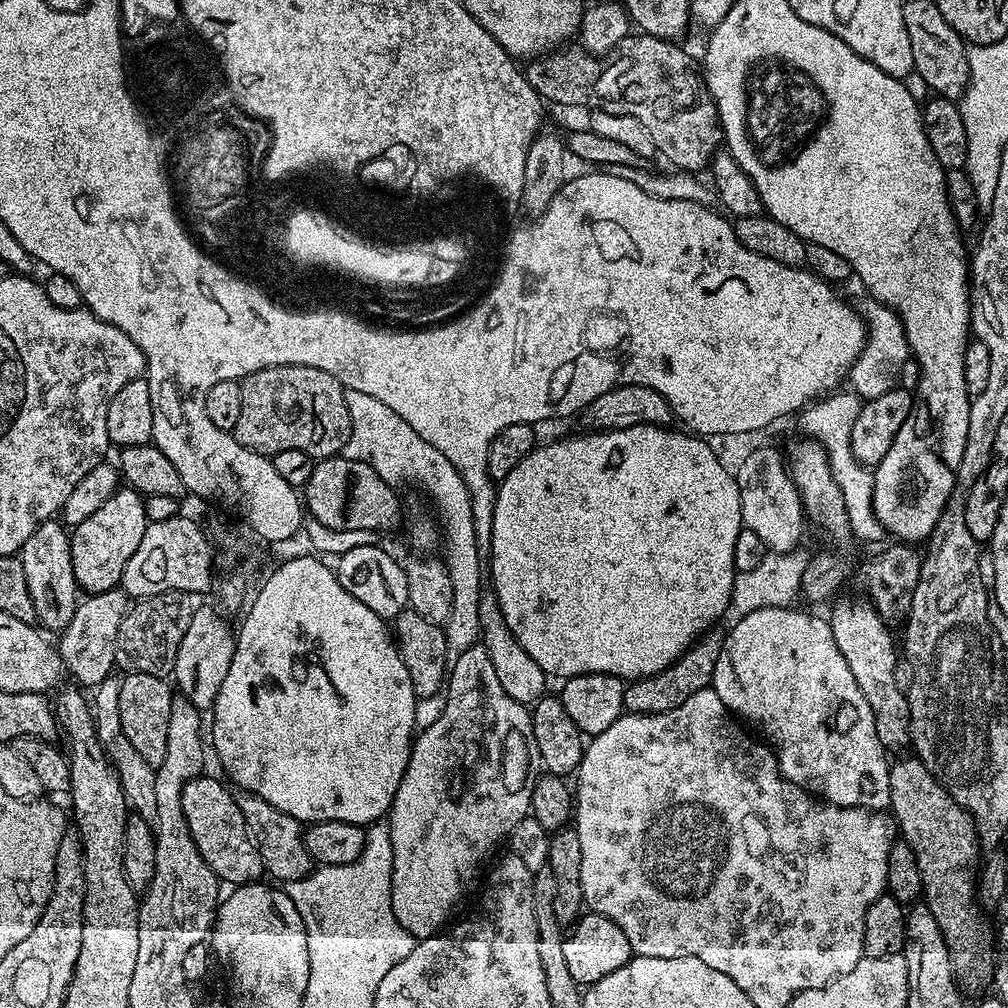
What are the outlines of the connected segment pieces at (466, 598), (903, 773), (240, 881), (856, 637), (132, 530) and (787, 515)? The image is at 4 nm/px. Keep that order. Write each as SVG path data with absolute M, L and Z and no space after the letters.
M347 389L344 393L346 406L350 410L350 438L346 442L343 455L351 460L366 462L377 472L382 479L387 480L389 484L399 485L399 480L405 480L408 484L417 484L422 491L428 495L430 503L436 507L435 519L438 521L438 527L442 533L442 559L448 573L450 574L450 583L454 585L454 603L450 606L448 619L444 621L444 637L448 643L448 655L455 658L461 656L471 644L477 643L481 639L480 619L478 618L478 606L480 605L480 593L482 585L480 579L485 579L486 572L480 569L480 560L482 554L476 545L476 535L474 534L474 510L470 510L470 490L466 490L466 482L462 482L462 474L454 470L454 465L438 451L435 446L430 446L426 438L422 438L414 431L414 426L406 426L406 422L386 402L378 402L378 398L370 398L370 394L362 394L362 390Z
M909 754L890 764L890 812L903 843L914 850L922 874L922 903L934 914L950 950L950 962L963 991L980 992L992 983L994 940L980 921L977 901L982 845L971 814L926 770L919 756Z
M208 775L195 776L184 788L184 817L188 819L188 829L192 831L202 858L206 858L217 880L225 885L232 884L231 886L255 885L259 881L256 879L265 875L260 851L256 848L255 840L248 834L233 789L227 783L219 784L214 777Z
M867 599L839 600L831 605L830 623L834 642L838 642L838 650L842 650L842 658L846 658L846 666L850 666L854 682L858 682L858 690L862 690L866 702L870 702L874 726L878 730L878 742L882 742L885 750L907 749L912 738L910 706L902 680L896 677L897 641L896 644L892 641L887 628L889 625Z
M120 486L114 495L102 502L102 506L98 506L98 510L94 510L94 514L90 514L90 518L75 525L70 532L70 558L74 562L77 589L97 596L117 587L126 570L126 562L130 562L134 550L138 550L142 543L142 534L146 534L148 523L144 497L134 488Z
M756 448L740 464L740 469L735 469L736 485L740 495L740 505L742 506L743 527L754 530L758 538L771 551L791 552L797 547L800 535L804 532L806 517L804 515L804 504L800 500L798 490L792 481L792 473L788 471L788 466L783 455L780 456L772 448Z

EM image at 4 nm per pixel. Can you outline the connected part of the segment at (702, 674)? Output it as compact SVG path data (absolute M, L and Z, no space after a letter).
M709 630L682 653L672 665L653 676L634 680L624 685L624 711L628 714L653 716L666 710L674 710L690 698L690 694L698 694L698 690L709 687L714 674L714 666L718 662L718 654L724 649L725 633Z

